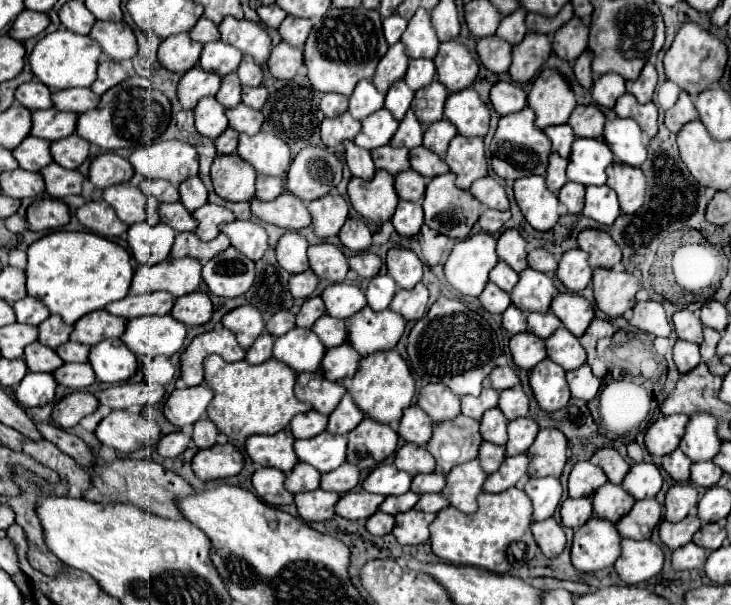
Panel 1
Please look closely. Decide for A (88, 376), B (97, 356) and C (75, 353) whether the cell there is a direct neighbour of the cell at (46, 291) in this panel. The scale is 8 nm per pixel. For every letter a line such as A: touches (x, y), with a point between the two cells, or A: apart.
A: apart
B: apart
C: apart

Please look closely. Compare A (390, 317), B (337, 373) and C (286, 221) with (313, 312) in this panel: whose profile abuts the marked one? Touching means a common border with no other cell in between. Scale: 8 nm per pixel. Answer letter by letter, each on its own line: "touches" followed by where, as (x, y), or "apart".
A: apart
B: apart
C: apart

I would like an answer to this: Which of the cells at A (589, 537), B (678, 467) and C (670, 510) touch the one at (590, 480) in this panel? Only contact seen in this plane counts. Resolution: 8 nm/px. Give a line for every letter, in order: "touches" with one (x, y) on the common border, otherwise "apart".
A: apart
B: apart
C: apart

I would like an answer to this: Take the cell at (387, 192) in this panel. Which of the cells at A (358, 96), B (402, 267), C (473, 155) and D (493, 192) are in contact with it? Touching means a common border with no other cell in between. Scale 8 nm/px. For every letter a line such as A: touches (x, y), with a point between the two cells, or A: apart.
A: apart
B: apart
C: apart
D: apart

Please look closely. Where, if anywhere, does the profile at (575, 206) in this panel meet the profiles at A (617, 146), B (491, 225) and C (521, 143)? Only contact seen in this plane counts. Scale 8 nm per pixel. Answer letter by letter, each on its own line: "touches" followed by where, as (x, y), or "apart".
A: apart
B: apart
C: apart

